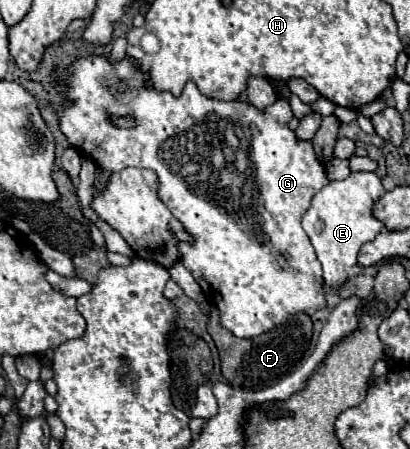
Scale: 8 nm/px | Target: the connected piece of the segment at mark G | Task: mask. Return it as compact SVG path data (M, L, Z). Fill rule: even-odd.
M95 56L95 58L87 58L87 60L77 60L71 66L71 88L67 98L71 100L71 108L65 108L59 116L61 116L61 132L67 136L67 140L71 142L73 148L83 150L87 156L91 156L101 168L109 170L109 172L119 172L127 166L137 166L137 168L151 168L157 172L159 176L159 196L165 202L165 206L173 212L173 216L185 226L185 230L195 238L195 246L179 246L181 252L181 262L185 264L185 268L193 274L193 278L197 280L197 284L201 286L201 290L205 292L205 296L219 308L221 312L221 324L233 332L239 338L253 338L259 336L271 328L275 328L277 324L285 322L291 314L297 312L313 312L317 308L325 306L325 296L323 296L323 276L321 276L321 264L315 256L315 250L307 238L307 234L301 228L301 218L303 212L307 212L307 204L309 200L315 196L315 192L319 192L329 180L325 178L325 166L321 166L317 162L317 156L313 152L313 146L307 142L299 142L295 138L295 134L289 128L289 120L293 118L293 112L289 108L289 102L285 100L277 100L275 104L271 104L265 110L257 110L251 104L245 104L241 100L233 100L233 102L223 102L223 100L213 100L213 98L205 98L199 88L193 82L187 82L181 96L175 98L169 92L157 92L147 88L147 76L137 72L135 66L131 64L129 58L123 58L117 64L109 64L107 58L103 56ZM107 114L115 114L115 116L131 116L135 118L137 126L135 128L115 128L107 122Z

